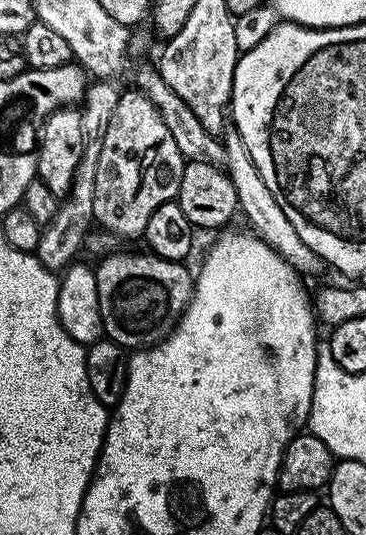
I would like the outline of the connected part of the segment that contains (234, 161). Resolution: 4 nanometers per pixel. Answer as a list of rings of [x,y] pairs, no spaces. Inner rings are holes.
[[[230,127],[225,130],[224,144],[226,147],[224,163],[227,168],[230,167],[228,175],[232,179],[232,187],[236,187],[241,216],[246,216],[247,223],[251,225],[247,226],[262,241],[274,248],[290,265],[303,267],[302,265],[319,264],[319,257],[306,246],[304,239],[300,239],[300,235],[296,235],[296,227],[292,227],[292,223],[288,223],[288,215],[284,215],[280,203],[276,203],[276,199],[272,199],[272,191],[268,191],[264,179],[260,179],[260,173],[256,171],[252,157],[248,155],[248,147],[244,147],[244,139],[240,139],[237,129]]]

